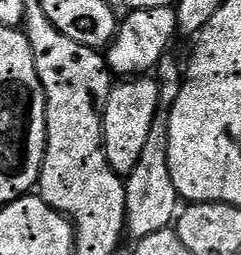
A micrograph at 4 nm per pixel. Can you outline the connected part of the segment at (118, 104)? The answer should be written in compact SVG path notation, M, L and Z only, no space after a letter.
M120 71L112 83L112 101L108 104L108 116L104 122L104 146L108 161L121 175L127 175L138 167L146 152L146 143L158 132L158 121L162 119L162 89L160 81L152 71Z

